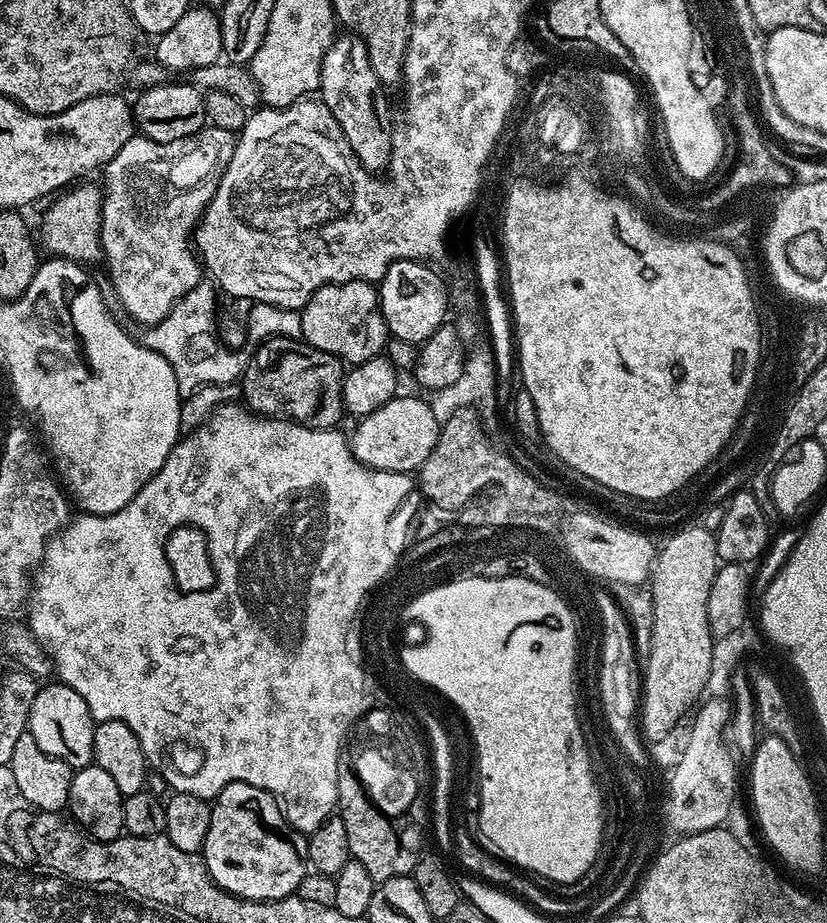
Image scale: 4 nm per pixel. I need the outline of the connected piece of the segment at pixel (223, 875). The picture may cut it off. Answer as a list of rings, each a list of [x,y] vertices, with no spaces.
[[[230,782],[211,801],[211,805],[210,830],[206,834],[202,855],[212,883],[225,888],[233,896],[241,896],[243,900],[284,900],[293,895],[309,867],[309,837],[297,828],[290,827],[280,803],[258,786]]]

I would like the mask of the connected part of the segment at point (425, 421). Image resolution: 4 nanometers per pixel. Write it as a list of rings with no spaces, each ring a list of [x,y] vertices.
[[[397,394],[386,406],[378,406],[369,416],[363,417],[360,424],[350,432],[350,443],[354,458],[367,468],[377,468],[387,472],[415,473],[430,458],[430,450],[440,437],[442,424],[435,420],[427,399]]]

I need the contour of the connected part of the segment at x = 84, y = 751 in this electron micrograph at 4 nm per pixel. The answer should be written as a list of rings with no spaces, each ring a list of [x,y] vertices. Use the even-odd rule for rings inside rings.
[[[48,682],[37,687],[34,706],[30,706],[27,732],[32,735],[34,742],[38,742],[38,746],[42,746],[42,750],[46,750],[46,754],[62,758],[62,762],[66,762],[74,770],[85,768],[86,765],[93,763],[95,729],[96,724],[90,710],[82,694],[78,694],[78,690],[59,682]]]

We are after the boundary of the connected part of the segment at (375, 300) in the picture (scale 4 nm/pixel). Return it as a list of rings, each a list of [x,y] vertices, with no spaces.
[[[367,280],[323,284],[313,296],[309,296],[304,307],[299,309],[299,313],[301,337],[304,343],[339,356],[341,361],[352,366],[381,355],[390,339],[390,333],[380,309],[377,285]]]

